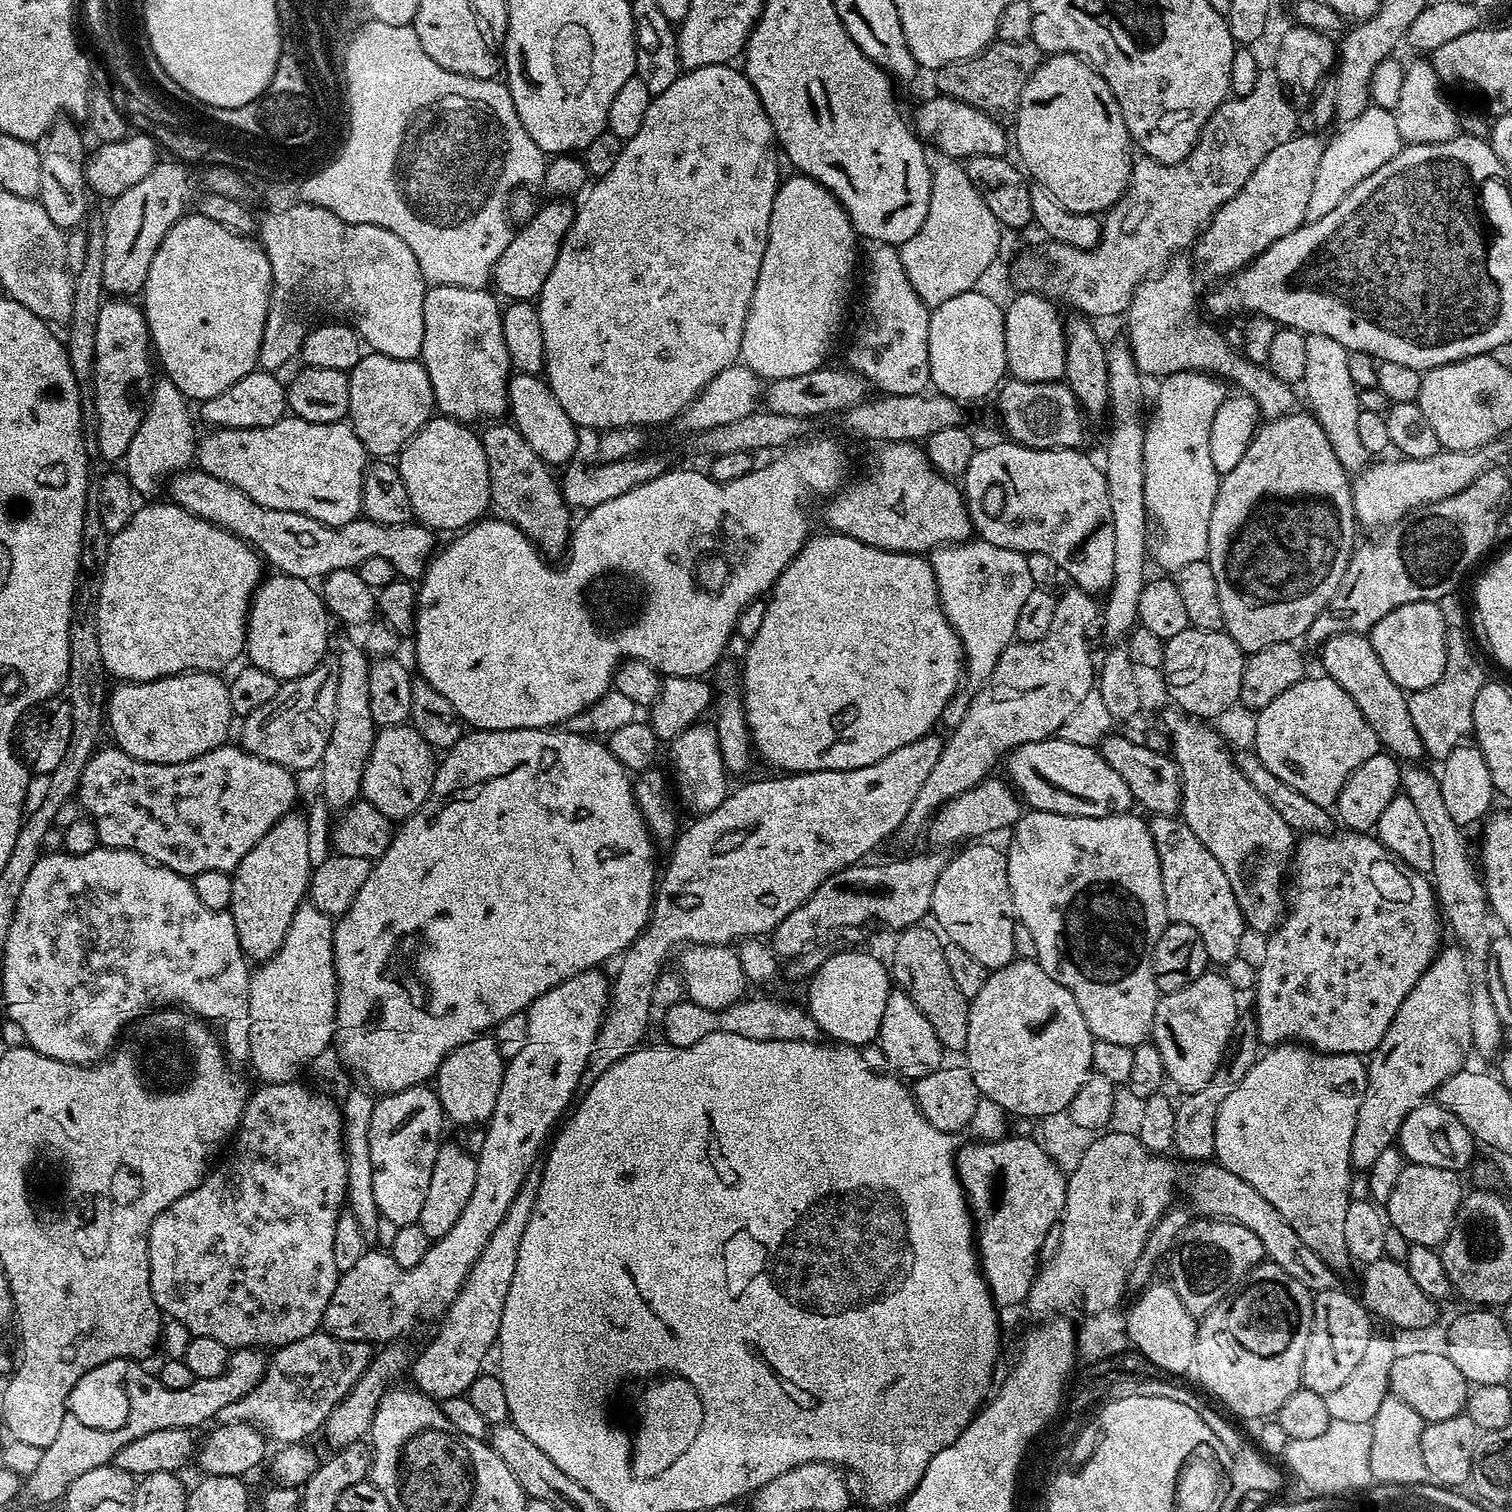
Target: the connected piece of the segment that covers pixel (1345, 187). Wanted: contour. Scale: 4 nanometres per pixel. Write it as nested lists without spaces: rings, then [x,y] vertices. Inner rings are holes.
[[[1370,106],[1362,110],[1354,122],[1343,125],[1339,130],[1341,132],[1332,141],[1329,139],[1325,143],[1324,153],[1318,162],[1314,194],[1310,194],[1308,220],[1317,220],[1330,214],[1330,210],[1334,210],[1334,206],[1338,206],[1338,202],[1342,202],[1342,198],[1346,198],[1346,194],[1358,186],[1358,182],[1370,178],[1374,170],[1386,166],[1386,162],[1390,162],[1390,158],[1394,158],[1402,147],[1396,113],[1389,109],[1387,112],[1384,108]]]

